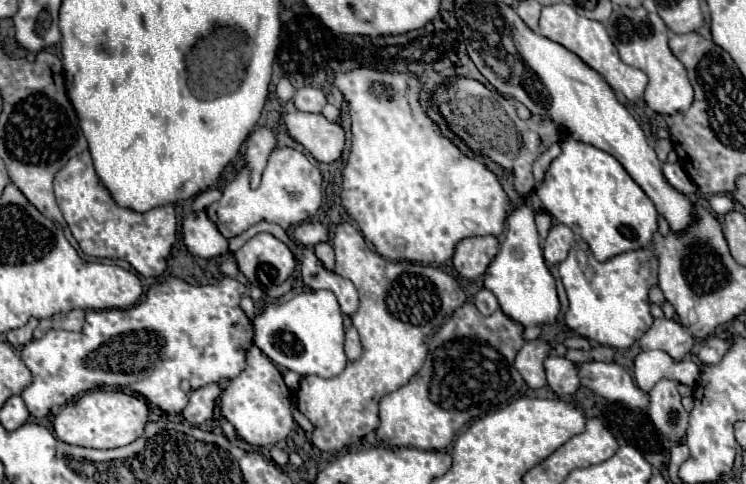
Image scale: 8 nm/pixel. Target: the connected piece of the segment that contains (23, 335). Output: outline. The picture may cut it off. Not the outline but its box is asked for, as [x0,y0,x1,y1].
[6,318,38,348]

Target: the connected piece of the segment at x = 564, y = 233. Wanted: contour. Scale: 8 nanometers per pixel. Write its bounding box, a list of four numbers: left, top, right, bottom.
[544,224,576,264]

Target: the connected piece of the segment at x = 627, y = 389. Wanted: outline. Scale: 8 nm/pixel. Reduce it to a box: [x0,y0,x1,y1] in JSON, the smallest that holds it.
[578,362,648,408]

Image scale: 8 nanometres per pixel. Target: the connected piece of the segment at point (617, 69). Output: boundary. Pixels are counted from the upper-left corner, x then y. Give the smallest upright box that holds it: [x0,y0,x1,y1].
[538,4,646,100]

